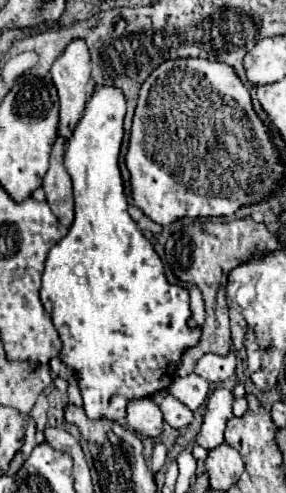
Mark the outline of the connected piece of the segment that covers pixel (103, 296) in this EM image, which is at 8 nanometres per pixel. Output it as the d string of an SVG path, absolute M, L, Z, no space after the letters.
M98 87L86 101L84 113L68 141L64 167L72 177L76 219L68 235L58 241L46 259L40 299L62 339L62 361L74 369L84 397L88 417L108 417L120 421L126 415L126 403L136 397L150 397L172 383L182 353L196 345L200 329L190 329L188 291L166 283L164 265L152 243L142 235L128 215L128 201L120 173L120 149L124 139L126 99L120 87Z

